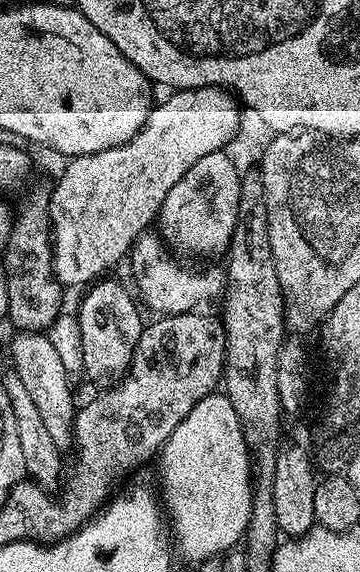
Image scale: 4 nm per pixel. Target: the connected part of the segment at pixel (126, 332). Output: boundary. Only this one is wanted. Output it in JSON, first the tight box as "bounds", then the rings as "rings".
{"bounds":[76,277,146,389],"rings":[[[112,277],[93,282],[83,292],[84,300],[76,315],[76,331],[80,334],[80,363],[84,366],[89,381],[97,383],[97,388],[100,389],[119,383],[126,374],[134,357],[134,345],[138,345],[138,337],[146,326],[145,320],[140,320],[141,308],[133,292],[128,292],[118,280],[108,278]]]}

